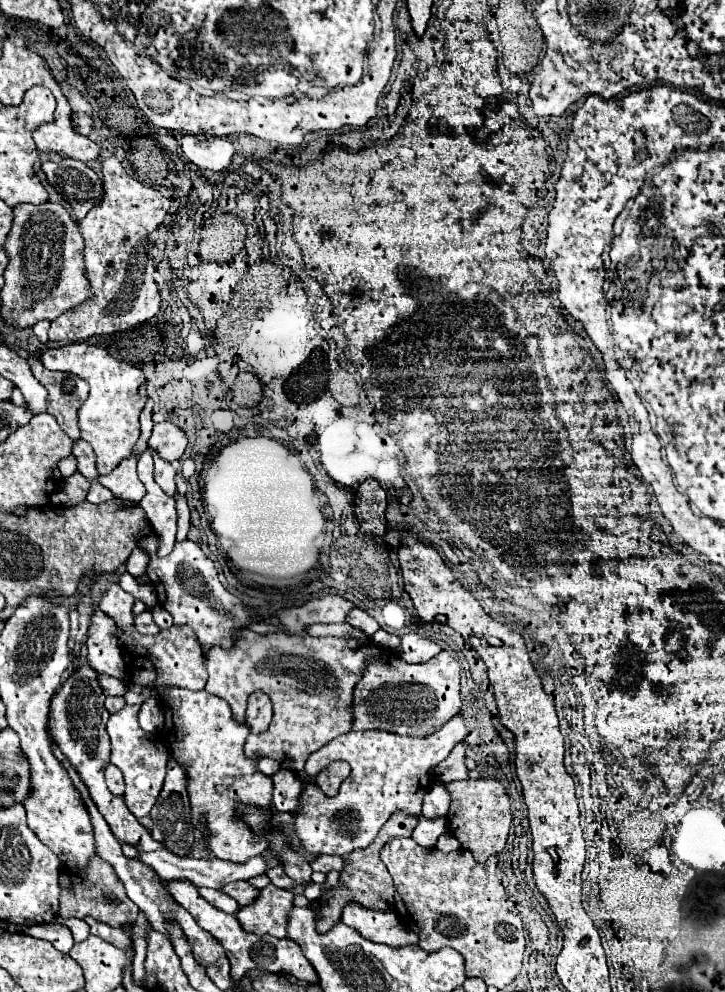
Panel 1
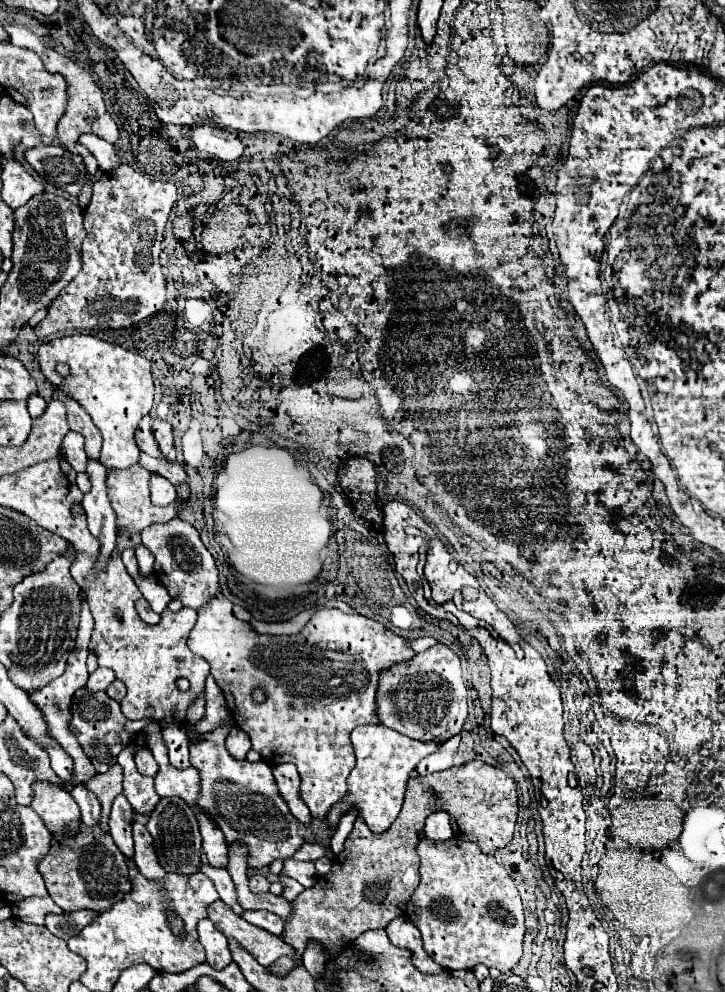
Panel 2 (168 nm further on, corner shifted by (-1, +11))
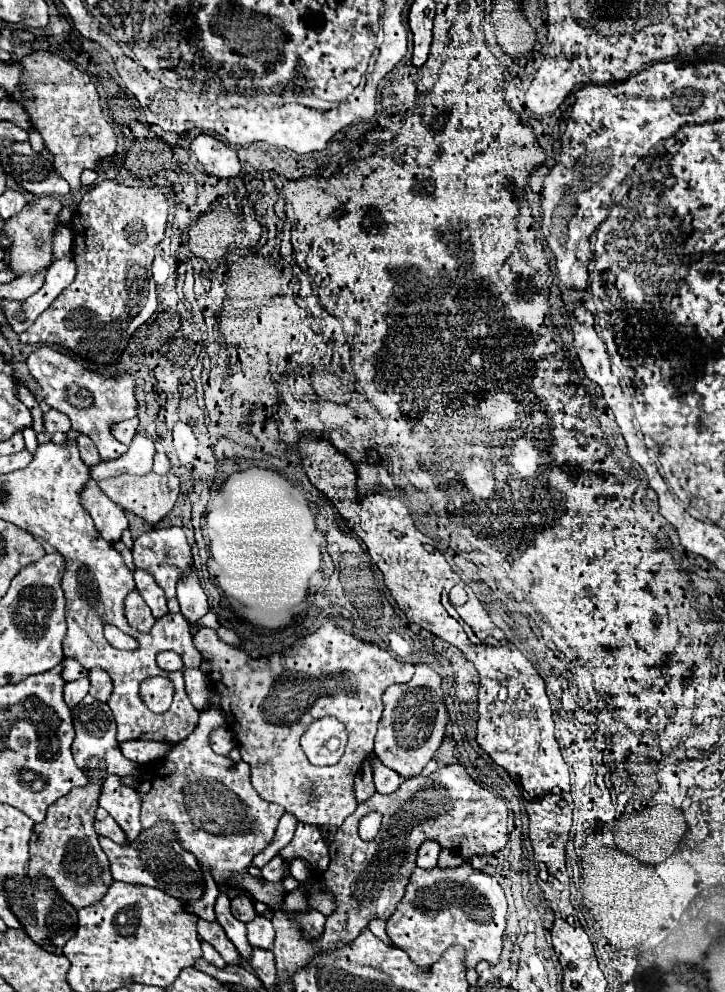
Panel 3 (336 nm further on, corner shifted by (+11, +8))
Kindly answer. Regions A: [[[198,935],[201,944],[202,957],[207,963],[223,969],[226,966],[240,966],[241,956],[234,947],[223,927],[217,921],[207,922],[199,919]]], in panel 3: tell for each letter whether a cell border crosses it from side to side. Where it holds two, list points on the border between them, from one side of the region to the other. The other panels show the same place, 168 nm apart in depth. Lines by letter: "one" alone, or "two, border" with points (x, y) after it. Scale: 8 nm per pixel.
A: two, border (200, 941), (205, 940), (221, 956), (226, 964)

